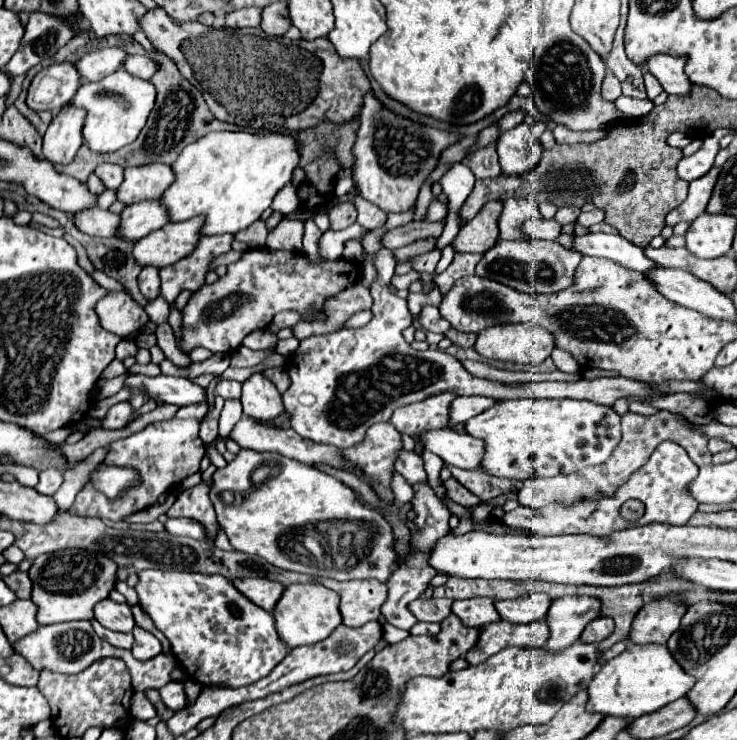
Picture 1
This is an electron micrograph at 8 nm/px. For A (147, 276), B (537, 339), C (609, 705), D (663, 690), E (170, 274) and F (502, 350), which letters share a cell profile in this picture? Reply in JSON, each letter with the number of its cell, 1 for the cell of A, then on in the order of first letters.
{"A":1,"B":2,"C":3,"D":3,"E":4,"F":2}

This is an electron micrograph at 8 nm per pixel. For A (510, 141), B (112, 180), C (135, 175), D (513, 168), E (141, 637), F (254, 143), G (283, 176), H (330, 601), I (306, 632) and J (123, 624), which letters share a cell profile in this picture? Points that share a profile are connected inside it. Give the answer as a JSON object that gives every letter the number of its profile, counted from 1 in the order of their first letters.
{"A":1,"B":2,"C":3,"D":1,"E":4,"F":5,"G":5,"H":6,"I":6,"J":7}

